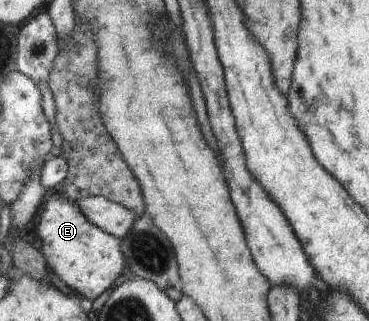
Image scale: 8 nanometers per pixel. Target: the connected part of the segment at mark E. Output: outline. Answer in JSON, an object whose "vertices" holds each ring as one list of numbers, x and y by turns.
{"vertices":[[59,189,52,196,47,195,46,202,38,233,51,269,56,273,59,283,75,295,93,301,99,299,127,265,121,241,117,236,95,225,77,202,71,201]]}

